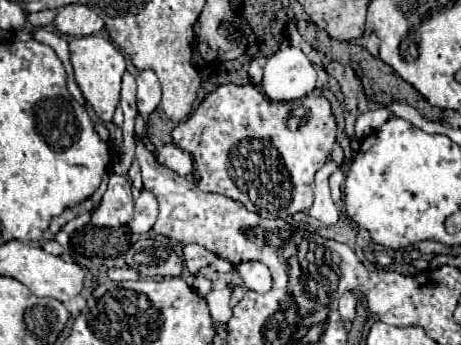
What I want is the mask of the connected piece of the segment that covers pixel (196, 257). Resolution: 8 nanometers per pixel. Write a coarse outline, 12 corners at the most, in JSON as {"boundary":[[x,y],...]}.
{"boundary":[[183,245],[185,267],[197,273],[217,255],[201,245]]}

